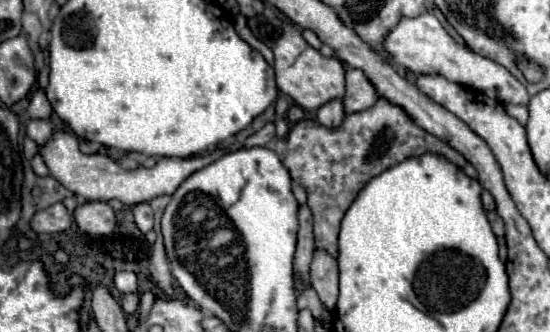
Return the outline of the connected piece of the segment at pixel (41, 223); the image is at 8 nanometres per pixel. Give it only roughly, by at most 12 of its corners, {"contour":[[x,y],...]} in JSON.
{"contour":[[62,202],[32,218],[36,232],[64,232],[74,216]]}

